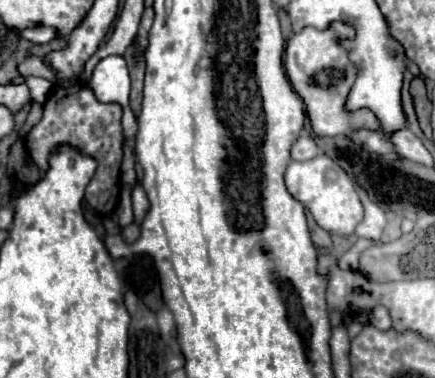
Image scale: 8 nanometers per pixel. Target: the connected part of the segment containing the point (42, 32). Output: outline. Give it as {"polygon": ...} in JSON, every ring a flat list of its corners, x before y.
{"polygon":[[37,26,37,28,27,28,27,30,23,30,21,36,27,38,27,40,31,40,31,42,35,42,35,44,47,44,47,42,51,42,53,38,57,38,59,32,57,32,57,28]]}

